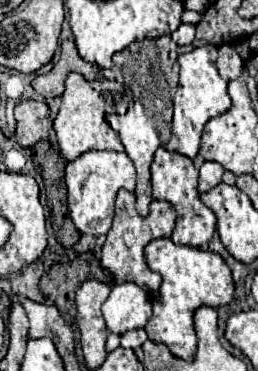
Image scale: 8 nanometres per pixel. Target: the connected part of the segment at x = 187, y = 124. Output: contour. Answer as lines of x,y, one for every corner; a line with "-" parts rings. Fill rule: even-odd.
208,44
202,48
194,48
178,58
180,64
180,84
174,94
174,120
172,120
172,138
164,146
168,152
178,152
188,158
196,158
200,150
200,138
202,138
202,128
204,124
214,118
224,114
230,108
230,96
226,92
228,82
220,78
216,70
216,56
218,48

